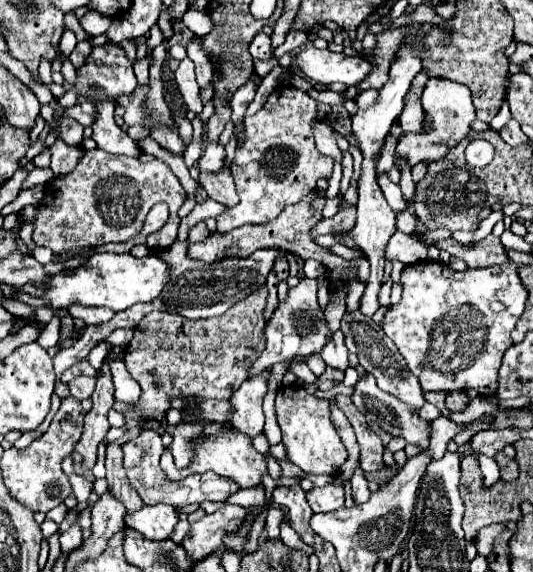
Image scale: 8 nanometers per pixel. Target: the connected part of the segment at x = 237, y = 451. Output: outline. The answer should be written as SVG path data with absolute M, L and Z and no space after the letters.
M192 420L192 422L204 424L202 434L188 440L188 444L192 448L192 454L194 454L192 464L188 468L177 469L168 449L165 449L160 458L160 466L170 476L170 480L178 481L192 474L192 472L212 470L212 472L216 472L220 476L232 478L242 488L252 488L252 486L260 484L260 476L266 472L266 462L264 462L264 456L254 450L250 436L242 434L240 430L236 430L234 426L224 424L224 422L210 422L210 420Z

